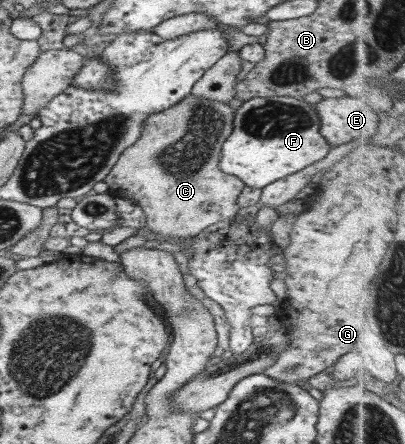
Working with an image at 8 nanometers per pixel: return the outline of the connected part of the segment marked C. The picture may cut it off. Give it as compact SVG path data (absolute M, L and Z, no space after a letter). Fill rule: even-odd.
M191 93L179 103L159 113L149 115L141 127L141 135L133 145L120 153L119 160L107 172L102 181L112 197L135 199L145 215L145 225L155 235L169 237L167 241L187 242L213 223L233 218L239 207L237 195L243 182L234 175L223 173L218 164L223 141L231 133L234 110L227 103L197 99Z

